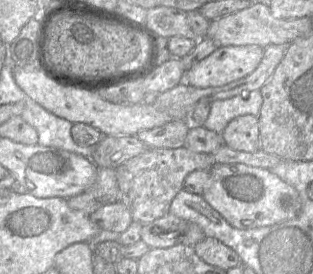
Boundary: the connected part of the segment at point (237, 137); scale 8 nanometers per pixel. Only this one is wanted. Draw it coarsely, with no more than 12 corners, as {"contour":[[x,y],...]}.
{"contour":[[256,116],[231,120],[221,133],[236,151],[260,150]]}

